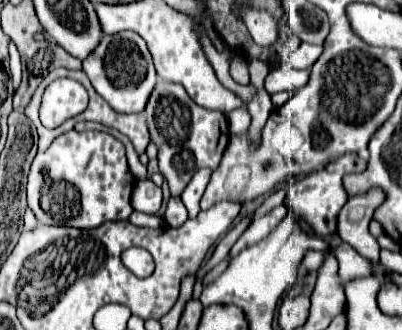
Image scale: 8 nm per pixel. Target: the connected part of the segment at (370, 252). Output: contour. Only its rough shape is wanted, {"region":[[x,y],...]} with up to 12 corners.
{"region":[[381,190],[347,200],[337,234],[383,272],[380,246],[369,234]]}

